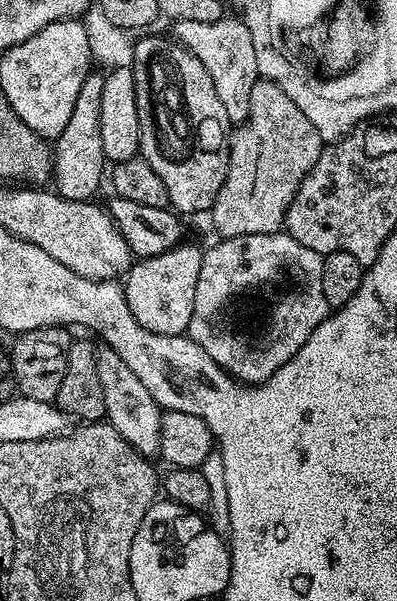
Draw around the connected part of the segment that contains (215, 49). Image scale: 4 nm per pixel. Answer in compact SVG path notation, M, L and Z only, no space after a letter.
M224 16L216 22L181 20L174 23L173 29L176 40L184 46L182 49L203 67L210 85L215 87L216 99L220 103L232 102L233 105L242 107L249 100L252 88L261 77L252 37L241 18Z

